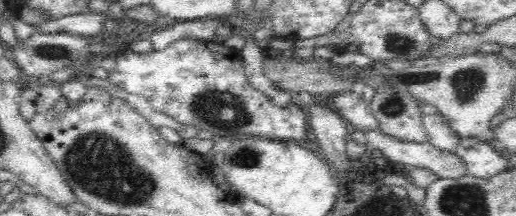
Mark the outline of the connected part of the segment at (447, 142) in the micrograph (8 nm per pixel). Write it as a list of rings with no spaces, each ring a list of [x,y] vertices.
[[[421,106],[422,123],[425,127],[429,144],[435,148],[455,154],[461,135],[432,106]]]

